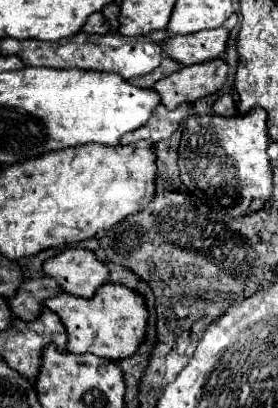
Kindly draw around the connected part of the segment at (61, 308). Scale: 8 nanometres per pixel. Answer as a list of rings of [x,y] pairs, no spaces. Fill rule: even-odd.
[[[104,284],[98,288],[94,298],[80,298],[72,294],[60,294],[44,302],[46,308],[60,314],[62,324],[68,332],[68,350],[74,354],[96,354],[106,360],[122,360],[136,354],[146,342],[148,306],[144,296],[122,284]]]

